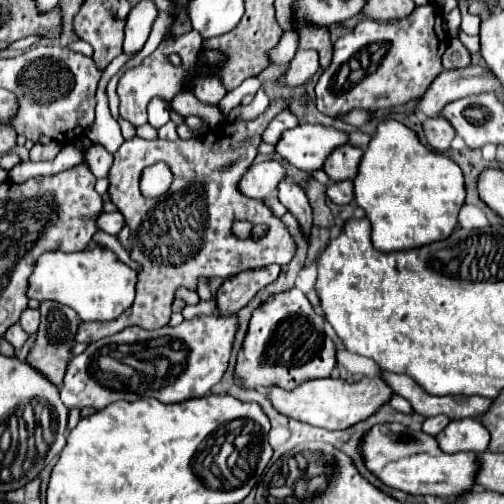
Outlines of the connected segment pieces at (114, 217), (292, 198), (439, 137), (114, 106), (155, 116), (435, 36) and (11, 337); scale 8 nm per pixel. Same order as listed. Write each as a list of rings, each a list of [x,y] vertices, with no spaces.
[[[120,211],[102,213],[96,223],[98,223],[98,227],[100,227],[102,231],[106,231],[106,233],[110,233],[110,235],[118,235],[118,233],[122,231],[122,227],[126,225],[126,221],[124,221],[124,217],[122,217]]]
[[[284,179],[278,185],[278,199],[294,215],[294,219],[298,221],[302,235],[308,237],[310,231],[312,231],[312,207],[310,207],[308,197],[302,191],[302,187],[296,185],[296,183],[288,183]]]
[[[438,115],[424,121],[424,135],[436,151],[446,151],[456,133],[452,131],[452,125],[442,115]]]
[[[112,77],[108,87],[106,87],[106,95],[108,95],[108,103],[110,103],[110,113],[118,121],[118,105],[120,105],[120,101],[118,101],[118,93],[116,93],[116,83],[118,81],[114,81],[114,77]]]
[[[152,99],[152,105],[148,105],[148,123],[156,129],[160,129],[162,125],[166,125],[170,121],[170,105],[162,99]]]
[[[434,3],[416,7],[416,11],[408,19],[400,21],[378,23],[372,19],[364,19],[354,27],[354,31],[342,35],[334,43],[332,63],[316,83],[316,107],[320,113],[334,117],[340,113],[348,113],[352,109],[376,111],[384,107],[404,105],[412,99],[420,99],[430,87],[430,83],[442,73],[442,55],[446,47],[448,47],[448,37],[442,27],[442,13]]]
[[[20,323],[10,325],[4,337],[6,337],[6,341],[10,341],[10,343],[14,345],[14,349],[16,349],[16,351],[20,351],[20,349],[22,349],[22,345],[26,343],[26,339],[28,339],[28,335],[26,335],[26,331],[20,327]]]

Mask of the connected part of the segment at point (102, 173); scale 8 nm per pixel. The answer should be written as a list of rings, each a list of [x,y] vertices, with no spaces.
[[[92,145],[86,153],[84,159],[90,165],[90,171],[94,177],[106,177],[108,175],[108,165],[112,165],[112,153],[108,153],[102,145]]]

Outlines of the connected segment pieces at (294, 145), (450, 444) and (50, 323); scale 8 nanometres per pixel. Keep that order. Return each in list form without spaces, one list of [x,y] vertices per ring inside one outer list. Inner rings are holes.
[[[298,125],[282,133],[276,143],[276,153],[298,167],[312,173],[322,167],[324,159],[334,147],[348,143],[348,135],[322,125]]]
[[[464,417],[450,421],[444,431],[436,435],[440,449],[448,453],[456,451],[472,451],[482,453],[488,447],[488,431],[476,417]]]
[[[56,301],[40,303],[38,311],[40,311],[38,339],[28,353],[28,361],[32,361],[32,365],[38,371],[42,371],[48,379],[52,379],[52,383],[56,383],[60,387],[60,383],[64,379],[64,371],[68,367],[68,361],[72,359],[72,343],[74,343],[74,337],[76,337],[76,329],[80,325],[80,317],[76,315],[76,311],[72,311],[70,307],[60,305]]]

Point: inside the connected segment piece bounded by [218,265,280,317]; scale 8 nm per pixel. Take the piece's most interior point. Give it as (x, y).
(238, 290)

